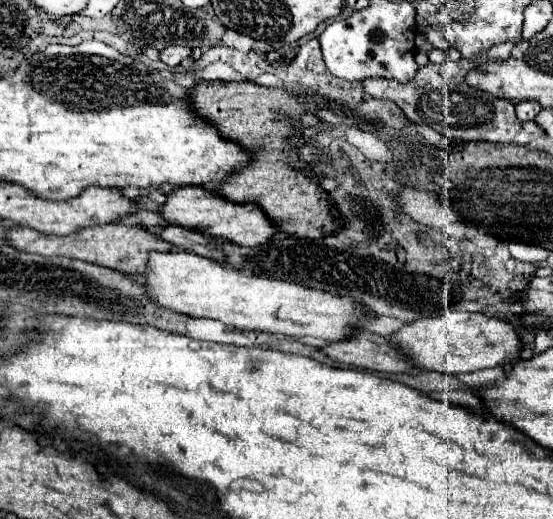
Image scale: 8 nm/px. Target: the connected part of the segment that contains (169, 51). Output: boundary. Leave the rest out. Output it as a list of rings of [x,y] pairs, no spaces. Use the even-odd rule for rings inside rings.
[[[166,47],[162,53],[160,53],[160,59],[168,65],[168,67],[176,67],[182,63],[182,59],[186,59],[190,55],[188,49],[184,47]]]

